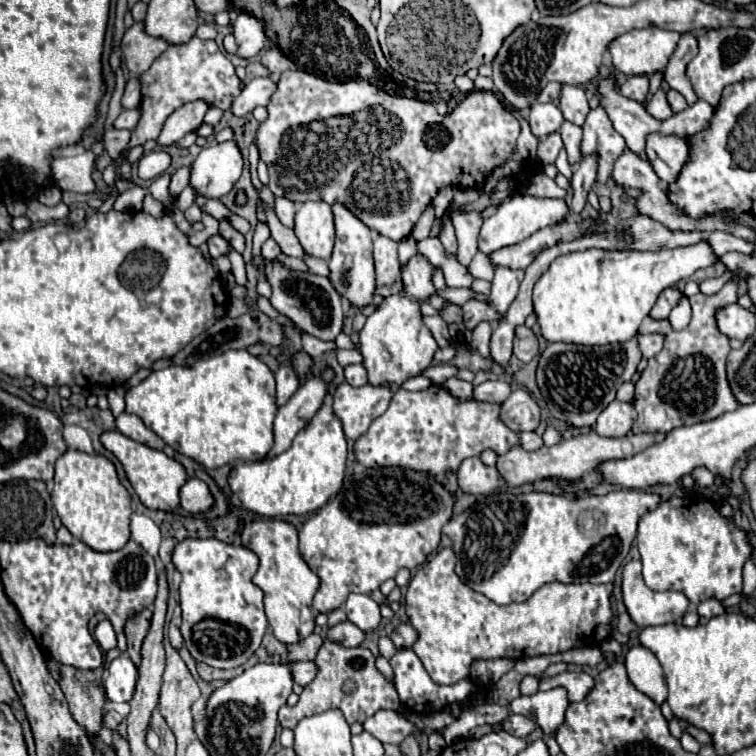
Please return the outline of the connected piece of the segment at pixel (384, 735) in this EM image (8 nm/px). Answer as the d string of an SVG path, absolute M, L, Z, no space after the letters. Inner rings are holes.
M379 710L363 722L363 728L383 744L399 744L407 734L417 732L415 724L411 724L399 712L393 710Z

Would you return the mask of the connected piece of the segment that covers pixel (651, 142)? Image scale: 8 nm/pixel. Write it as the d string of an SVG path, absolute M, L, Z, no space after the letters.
M653 132L647 136L645 154L655 174L665 184L669 184L679 174L679 168L687 162L687 144L683 138L675 134L665 136L665 134Z

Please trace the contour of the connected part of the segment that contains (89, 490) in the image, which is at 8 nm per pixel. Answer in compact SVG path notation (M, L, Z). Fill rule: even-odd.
M67 450L55 462L55 486L53 506L63 526L81 542L97 552L119 550L127 544L129 520L131 520L131 496L117 476L115 464L101 454L85 454L79 450Z

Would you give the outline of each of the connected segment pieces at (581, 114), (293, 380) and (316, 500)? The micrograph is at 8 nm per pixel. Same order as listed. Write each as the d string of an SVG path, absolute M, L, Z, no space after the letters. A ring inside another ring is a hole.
M563 84L561 96L559 96L559 108L561 108L565 120L579 124L579 126L585 122L585 118L589 114L589 104L585 98L585 92L579 86L571 86L571 84Z
M281 366L275 372L275 380L277 380L277 404L283 406L299 388L299 378L291 366Z
M327 394L323 406L313 420L293 438L289 450L275 458L257 462L239 462L229 472L231 492L247 510L265 518L279 518L289 514L307 514L321 508L331 496L341 490L347 462L347 438L341 420L333 414L333 400Z

